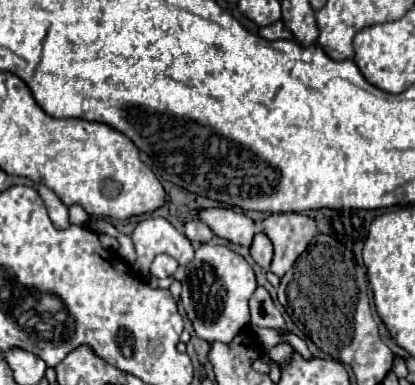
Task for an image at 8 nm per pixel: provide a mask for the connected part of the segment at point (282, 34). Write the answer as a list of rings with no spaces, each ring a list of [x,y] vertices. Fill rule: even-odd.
[[[278,20],[278,22],[274,22],[274,24],[270,24],[270,26],[264,26],[264,28],[260,28],[258,30],[258,34],[262,36],[262,38],[266,38],[266,40],[292,40],[292,32]]]

